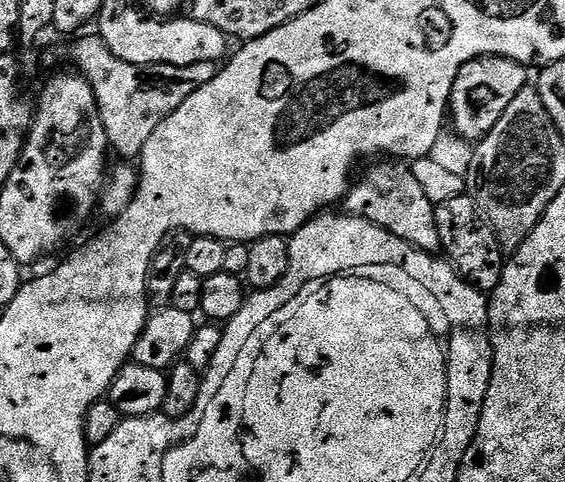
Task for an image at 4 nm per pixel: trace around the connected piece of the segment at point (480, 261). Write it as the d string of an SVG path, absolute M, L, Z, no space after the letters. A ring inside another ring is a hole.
M471 194L449 196L436 203L437 234L443 243L442 251L446 259L455 265L460 276L480 292L490 294L497 282L501 282L505 250L493 226L483 215L478 199L474 195L469 195Z

